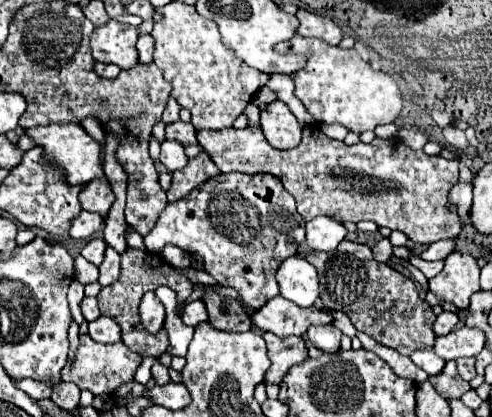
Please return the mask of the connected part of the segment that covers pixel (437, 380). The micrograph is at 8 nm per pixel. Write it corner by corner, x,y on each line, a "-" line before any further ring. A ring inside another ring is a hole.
447,361
447,365
443,367
443,371
439,375
435,375
435,377
429,377
429,381
437,389
437,393
443,395
443,397
455,397
455,399
459,399
465,391
471,389
469,383
459,377
455,361

